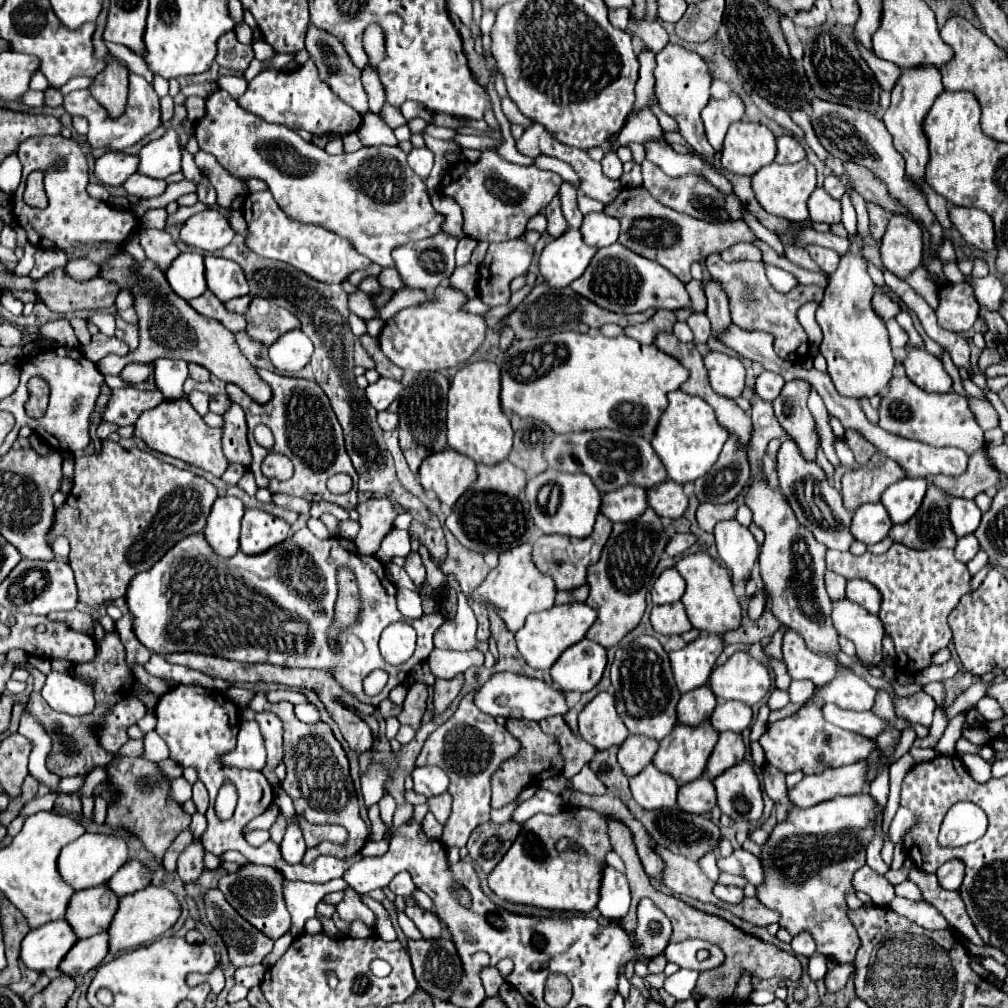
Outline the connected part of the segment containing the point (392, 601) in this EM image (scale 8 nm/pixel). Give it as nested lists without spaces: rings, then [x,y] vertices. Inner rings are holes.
[[[308,528],[298,530],[292,538],[286,542],[274,546],[272,550],[260,554],[260,556],[246,556],[238,552],[234,558],[222,560],[216,556],[204,534],[198,532],[194,536],[184,538],[178,542],[178,546],[170,548],[162,562],[156,562],[152,570],[142,572],[132,578],[130,590],[126,590],[126,606],[128,612],[134,616],[134,634],[136,638],[152,652],[156,654],[170,654],[170,652],[198,652],[198,654],[212,654],[236,662],[248,662],[248,664],[258,664],[258,662],[268,662],[268,664],[278,664],[278,666],[292,666],[292,668],[328,668],[330,664],[340,664],[340,656],[362,656],[362,658],[376,658],[376,664],[366,664],[366,668],[390,668],[392,674],[392,684],[402,684],[408,676],[408,672],[420,664],[426,662],[430,652],[434,650],[434,632],[436,628],[444,622],[442,614],[424,614],[420,620],[408,620],[412,628],[418,632],[418,648],[412,654],[412,662],[404,662],[400,666],[386,666],[380,650],[378,650],[378,638],[380,632],[398,620],[404,620],[404,616],[396,608],[396,588],[390,584],[390,580],[384,574],[384,566],[372,558],[372,556],[362,556],[352,540],[334,536],[320,540],[316,538]],[[338,568],[348,568],[354,576],[368,576],[368,580],[356,580],[358,590],[360,590],[360,612],[356,618],[356,624],[352,628],[344,628],[338,634],[338,646],[342,650],[332,650],[328,646],[328,630],[334,624],[334,606],[338,598],[338,582],[336,582],[336,572]],[[312,570],[318,570],[322,574],[316,574],[320,578],[332,578],[332,580],[312,580]],[[306,624],[308,624],[308,642],[304,650],[298,650],[302,646],[302,638],[306,634]]]

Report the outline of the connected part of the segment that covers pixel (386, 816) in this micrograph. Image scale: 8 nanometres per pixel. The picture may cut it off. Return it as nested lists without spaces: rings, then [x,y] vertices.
[[[384,794],[384,798],[378,802],[378,806],[380,806],[380,816],[386,822],[386,828],[390,828],[392,816],[394,816],[394,810],[396,810],[396,802],[394,802],[392,794]]]

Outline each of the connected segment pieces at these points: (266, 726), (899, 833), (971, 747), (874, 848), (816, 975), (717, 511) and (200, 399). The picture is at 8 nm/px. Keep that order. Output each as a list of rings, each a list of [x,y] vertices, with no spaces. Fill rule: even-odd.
[[[246,710],[244,718],[252,718],[260,724],[260,732],[262,732],[262,736],[266,740],[266,748],[268,748],[268,766],[262,770],[262,774],[266,774],[270,784],[276,786],[278,778],[274,774],[274,768],[278,762],[282,762],[282,722],[272,712],[256,714],[252,710]]]
[[[900,806],[896,812],[896,816],[894,816],[894,820],[892,820],[892,824],[890,824],[890,836],[892,836],[892,842],[894,842],[894,844],[902,842],[904,834],[914,826],[914,822],[916,822],[914,814],[912,814],[908,808]]]
[[[961,736],[956,743],[955,751],[957,755],[962,755],[965,753],[980,752],[980,748],[982,748],[980,744],[972,744],[972,742]]]
[[[882,816],[876,818],[876,836],[874,840],[868,844],[868,850],[866,850],[866,860],[868,860],[868,866],[872,870],[876,870],[878,874],[886,874],[890,870],[890,866],[880,858],[880,848],[882,848]]]
[[[814,952],[814,954],[810,956],[808,974],[810,974],[810,978],[812,978],[814,982],[820,980],[820,978],[824,978],[824,974],[826,974],[826,956],[824,956],[824,954]]]
[[[734,500],[728,504],[700,504],[698,512],[696,512],[696,520],[702,530],[712,532],[720,520],[734,518],[736,510],[738,510],[738,502],[734,502]]]
[[[192,390],[190,394],[188,394],[188,402],[194,406],[194,410],[198,412],[198,414],[206,414],[208,412],[208,394],[204,394],[204,392],[198,392],[198,390]]]

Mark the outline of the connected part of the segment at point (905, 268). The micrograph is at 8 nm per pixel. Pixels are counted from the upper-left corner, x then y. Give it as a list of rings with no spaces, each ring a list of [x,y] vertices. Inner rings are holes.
[[[890,214],[890,222],[880,246],[880,258],[884,266],[898,278],[904,278],[920,264],[922,248],[924,242],[920,226],[904,214]]]

